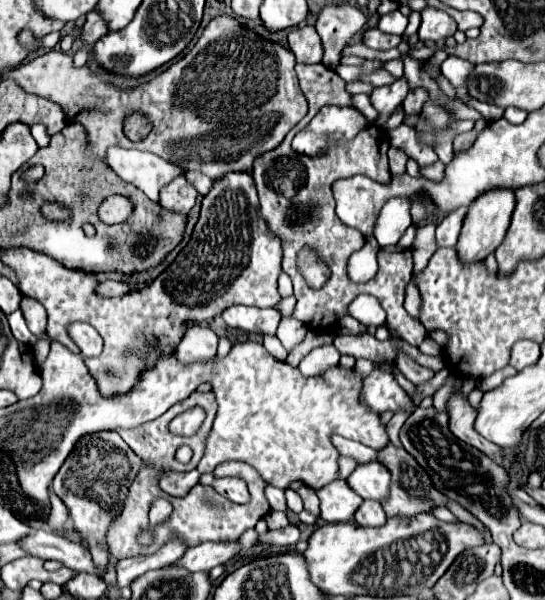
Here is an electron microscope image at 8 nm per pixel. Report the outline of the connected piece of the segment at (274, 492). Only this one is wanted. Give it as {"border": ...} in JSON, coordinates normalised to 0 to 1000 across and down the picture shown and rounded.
{"border":[[[492,807],[490,813],[486,813],[486,827],[490,827],[490,833],[494,833],[501,850],[527,850],[523,847],[523,827],[519,827],[516,813]]]}

